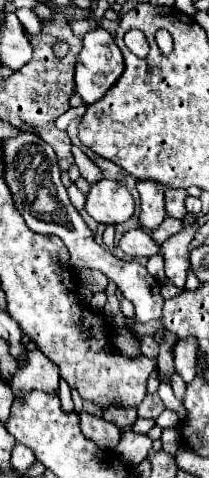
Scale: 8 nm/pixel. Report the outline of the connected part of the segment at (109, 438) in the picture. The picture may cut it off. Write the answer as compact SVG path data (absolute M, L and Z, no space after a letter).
M87 411L79 413L79 421L81 421L81 431L89 441L93 441L99 449L107 449L110 452L115 450L115 445L121 439L119 427L115 427L109 421L105 421L103 417L91 415Z

